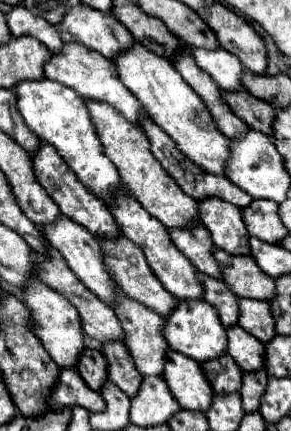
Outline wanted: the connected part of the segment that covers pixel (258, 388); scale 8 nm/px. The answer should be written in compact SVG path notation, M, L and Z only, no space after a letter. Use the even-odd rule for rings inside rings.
M260 369L256 373L244 373L240 395L242 395L242 407L246 413L258 411L260 397L266 391L266 381L268 381L268 375L264 369Z

